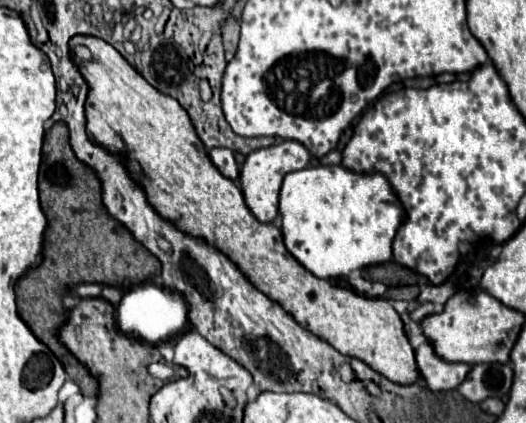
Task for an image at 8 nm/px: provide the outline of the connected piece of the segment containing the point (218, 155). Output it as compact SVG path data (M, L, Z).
M216 147L216 149L210 149L208 155L210 155L212 163L216 165L216 169L218 169L224 177L228 177L228 179L232 179L232 181L238 179L238 165L236 165L234 155L232 155L230 149Z

